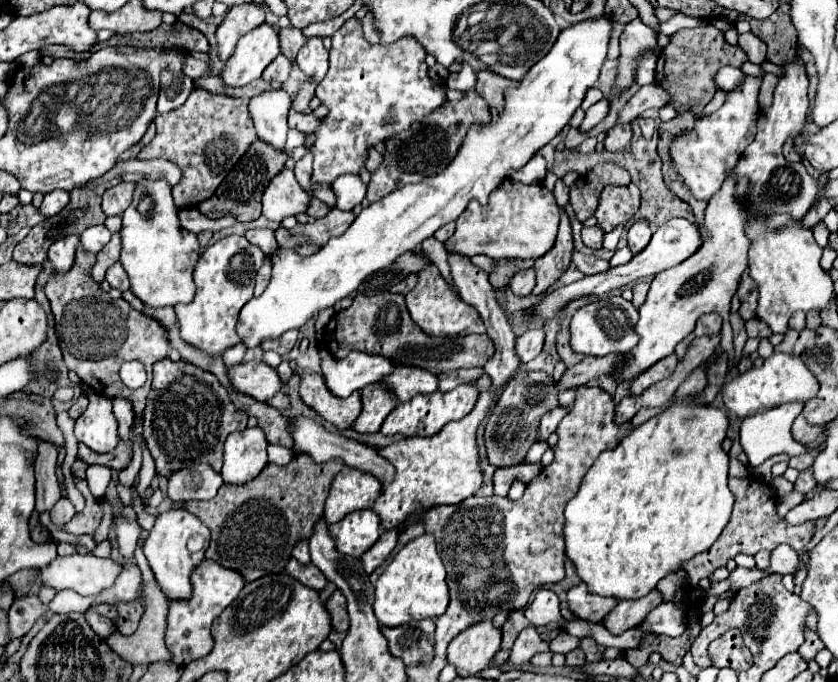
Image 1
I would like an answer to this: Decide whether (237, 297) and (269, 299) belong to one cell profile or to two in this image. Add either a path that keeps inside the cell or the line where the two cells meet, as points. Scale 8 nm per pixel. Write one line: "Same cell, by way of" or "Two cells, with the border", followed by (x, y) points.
Two cells, with the border (240, 342), (240, 337), (236, 332), (239, 313), (243, 305), (254, 296)

